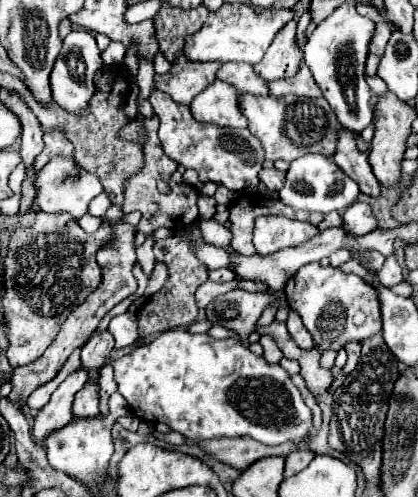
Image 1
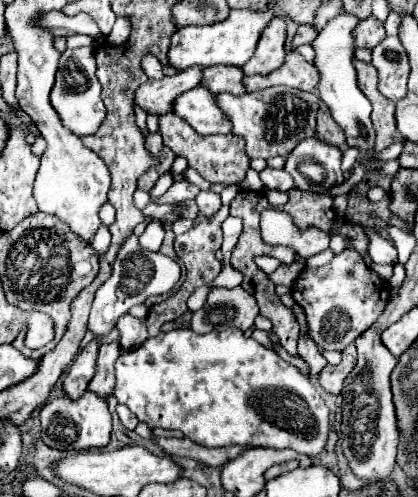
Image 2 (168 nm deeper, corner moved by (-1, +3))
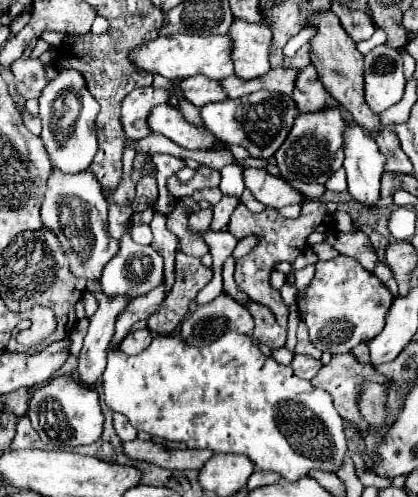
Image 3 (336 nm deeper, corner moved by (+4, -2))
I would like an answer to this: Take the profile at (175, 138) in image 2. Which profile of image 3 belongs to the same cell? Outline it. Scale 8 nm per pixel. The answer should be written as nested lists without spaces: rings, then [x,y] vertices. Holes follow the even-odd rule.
[[[199,165],[197,173],[195,173],[195,185],[197,189],[203,189],[203,187],[217,187],[219,181],[221,181],[221,173],[207,167],[207,165]]]

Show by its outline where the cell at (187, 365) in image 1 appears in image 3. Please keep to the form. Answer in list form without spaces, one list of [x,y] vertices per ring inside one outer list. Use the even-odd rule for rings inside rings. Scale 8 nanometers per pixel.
[[[227,333],[205,347],[193,347],[181,341],[179,335],[155,335],[151,345],[137,355],[115,351],[109,355],[103,373],[105,403],[123,413],[137,431],[147,431],[153,437],[181,441],[189,449],[211,449],[215,453],[247,455],[259,469],[277,471],[287,481],[305,477],[311,469],[337,471],[345,453],[347,441],[343,423],[333,407],[329,393],[299,379],[291,367],[279,365],[263,355],[247,335]]]

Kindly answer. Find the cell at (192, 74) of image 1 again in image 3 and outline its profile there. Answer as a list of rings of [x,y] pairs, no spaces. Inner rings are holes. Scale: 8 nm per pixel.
[[[145,87],[145,89],[131,91],[121,105],[121,123],[123,123],[125,135],[129,139],[147,137],[151,133],[151,129],[147,129],[147,113],[151,113],[155,105],[161,105],[167,101],[169,101],[167,89]]]

